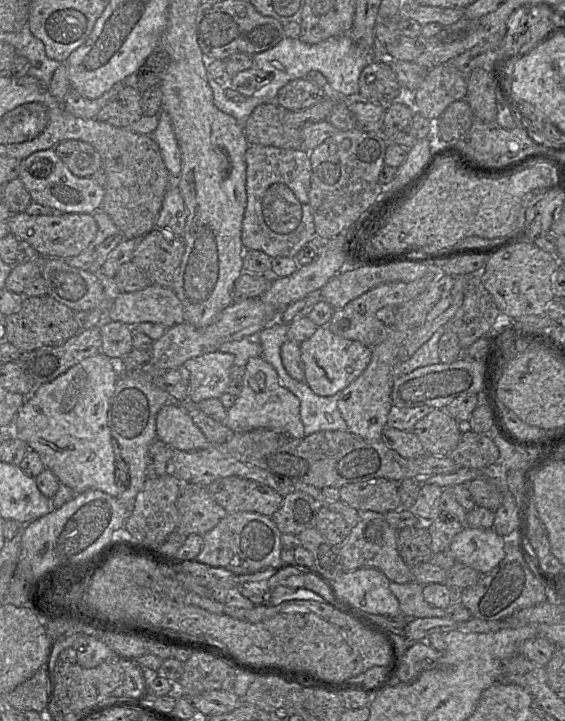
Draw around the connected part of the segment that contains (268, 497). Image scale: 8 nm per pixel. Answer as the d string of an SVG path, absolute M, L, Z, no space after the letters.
M238 476L217 479L206 488L227 514L245 511L271 517L283 503L271 487Z

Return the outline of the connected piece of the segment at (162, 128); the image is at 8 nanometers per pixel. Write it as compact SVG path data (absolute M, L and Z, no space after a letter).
M161 110L158 116L158 126L151 136L160 149L165 167L171 179L176 181L181 171L180 148L168 113Z

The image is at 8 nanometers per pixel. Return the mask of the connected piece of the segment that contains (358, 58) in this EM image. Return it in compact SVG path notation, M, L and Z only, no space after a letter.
M350 34L330 37L316 44L307 44L298 38L284 37L275 47L252 57L252 67L269 74L270 82L242 103L235 103L226 97L227 79L221 82L208 76L216 107L234 117L243 128L255 108L270 101L276 102L277 92L280 88L291 80L304 78L310 71L320 72L327 79L330 90L340 93L346 98L357 98L359 76L363 68L370 62L369 48L360 47Z

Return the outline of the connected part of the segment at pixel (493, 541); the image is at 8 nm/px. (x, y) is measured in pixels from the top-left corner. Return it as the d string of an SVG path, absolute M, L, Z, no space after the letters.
M463 526L452 539L448 551L456 562L487 574L504 558L506 539L511 538L500 536L493 528Z

